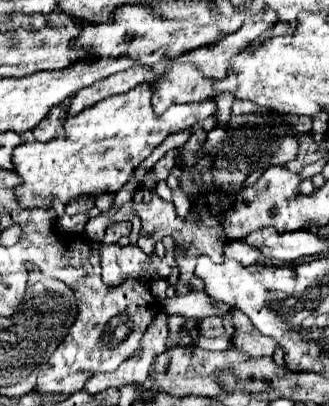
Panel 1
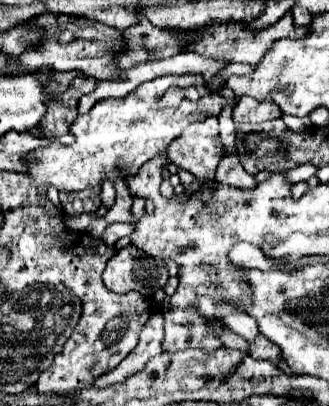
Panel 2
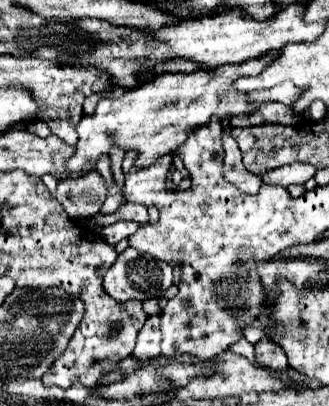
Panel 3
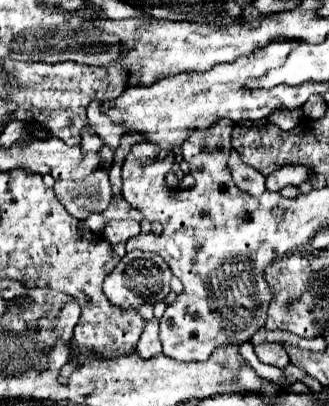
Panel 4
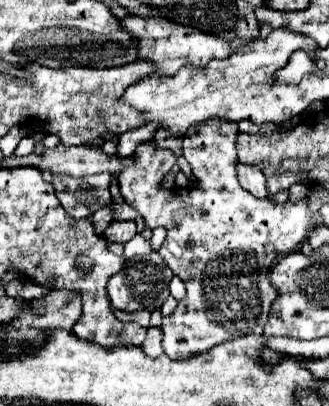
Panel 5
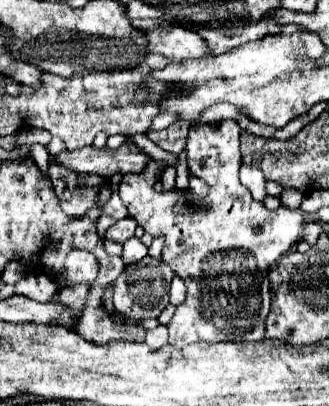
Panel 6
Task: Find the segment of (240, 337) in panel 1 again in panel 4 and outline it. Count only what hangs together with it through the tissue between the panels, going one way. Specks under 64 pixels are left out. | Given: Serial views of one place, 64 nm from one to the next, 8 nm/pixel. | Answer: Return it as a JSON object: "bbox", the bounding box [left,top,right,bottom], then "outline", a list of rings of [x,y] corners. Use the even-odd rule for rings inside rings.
{"bbox":[254,342,290,370],"outline":[[[264,342],[260,346],[255,346],[254,351],[261,362],[280,368],[280,370],[284,370],[284,364],[290,362],[288,354],[284,352],[284,346],[280,344]]]}

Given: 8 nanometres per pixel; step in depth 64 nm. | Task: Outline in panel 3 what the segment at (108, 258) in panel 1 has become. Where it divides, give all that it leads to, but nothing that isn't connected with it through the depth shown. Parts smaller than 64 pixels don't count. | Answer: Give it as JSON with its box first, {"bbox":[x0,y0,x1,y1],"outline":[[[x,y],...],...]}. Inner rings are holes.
{"bbox":[104,248,172,302],"outline":[[[126,248],[118,258],[116,262],[108,268],[108,272],[104,274],[104,290],[124,302],[124,300],[130,300],[130,298],[138,298],[138,300],[148,300],[148,298],[160,298],[164,294],[164,290],[172,284],[172,266],[152,258],[150,254],[144,254],[144,252],[138,252],[136,248]]]}

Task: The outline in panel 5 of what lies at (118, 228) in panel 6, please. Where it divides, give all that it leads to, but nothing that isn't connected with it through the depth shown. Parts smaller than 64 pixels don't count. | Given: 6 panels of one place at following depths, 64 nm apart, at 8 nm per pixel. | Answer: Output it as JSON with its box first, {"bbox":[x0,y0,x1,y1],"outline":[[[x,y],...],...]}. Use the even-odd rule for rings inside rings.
{"bbox":[104,220,138,242],"outline":[[[128,220],[128,222],[112,222],[106,232],[104,232],[104,238],[108,242],[128,242],[130,238],[134,238],[138,234],[138,228],[136,228],[136,222]]]}

